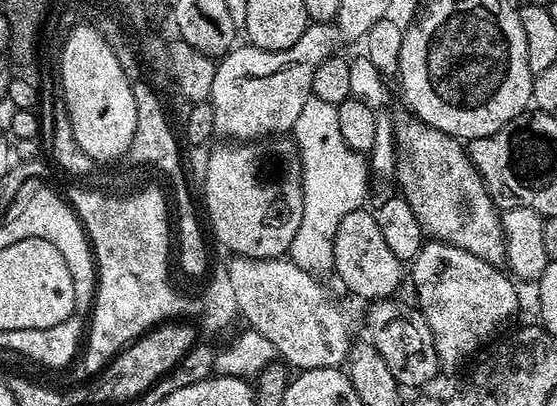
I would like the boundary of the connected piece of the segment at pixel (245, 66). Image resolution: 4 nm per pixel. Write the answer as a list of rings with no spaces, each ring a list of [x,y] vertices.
[[[312,22],[305,29],[305,33],[301,33],[301,37],[293,41],[293,45],[289,45],[289,49],[266,51],[260,47],[244,45],[228,51],[216,64],[207,100],[214,109],[215,135],[233,141],[254,141],[290,132],[294,128],[297,116],[301,114],[301,109],[305,109],[305,101],[312,98],[311,86],[317,65],[332,58],[334,51],[331,50],[335,47],[335,35],[329,28],[327,23]]]

